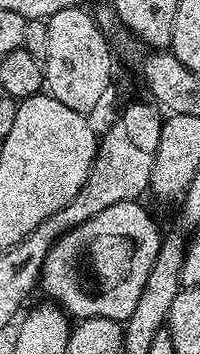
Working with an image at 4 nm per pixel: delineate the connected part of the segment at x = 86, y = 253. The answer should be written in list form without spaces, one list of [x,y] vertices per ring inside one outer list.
[[[137,200],[111,204],[111,208],[103,208],[99,216],[62,234],[49,249],[41,269],[39,290],[45,293],[44,297],[52,300],[74,319],[106,318],[124,324],[131,312],[135,312],[135,303],[143,293],[143,284],[147,284],[147,272],[151,272],[155,256],[159,256],[163,237],[163,230],[157,227],[156,220],[140,206],[141,204]]]

